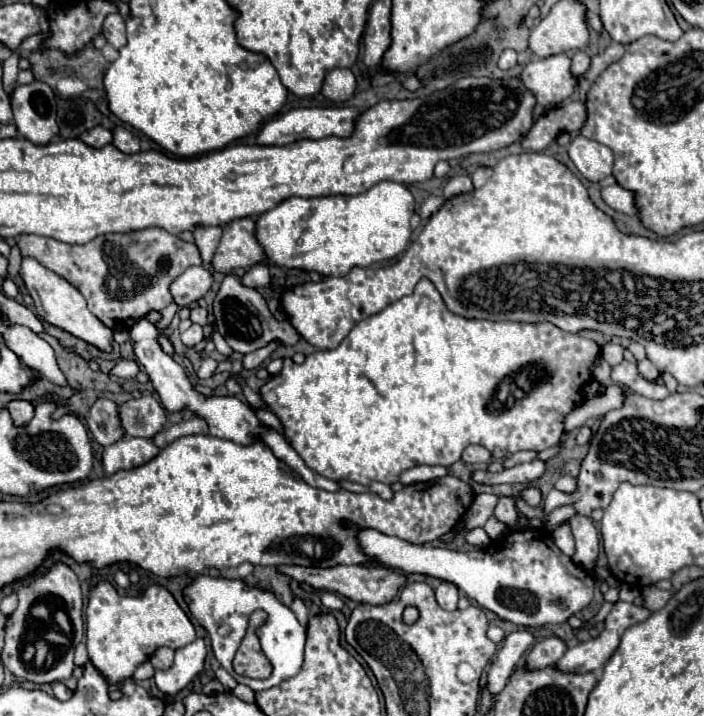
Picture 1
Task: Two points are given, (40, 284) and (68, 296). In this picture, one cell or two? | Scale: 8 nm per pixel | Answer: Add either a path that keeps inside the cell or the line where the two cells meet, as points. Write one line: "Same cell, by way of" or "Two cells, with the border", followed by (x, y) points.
Same cell, by way of (40, 282)

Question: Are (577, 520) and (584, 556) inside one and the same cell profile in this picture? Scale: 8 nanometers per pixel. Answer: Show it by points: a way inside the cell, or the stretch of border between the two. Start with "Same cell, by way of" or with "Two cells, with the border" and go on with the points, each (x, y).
Same cell, by way of (588, 536)

